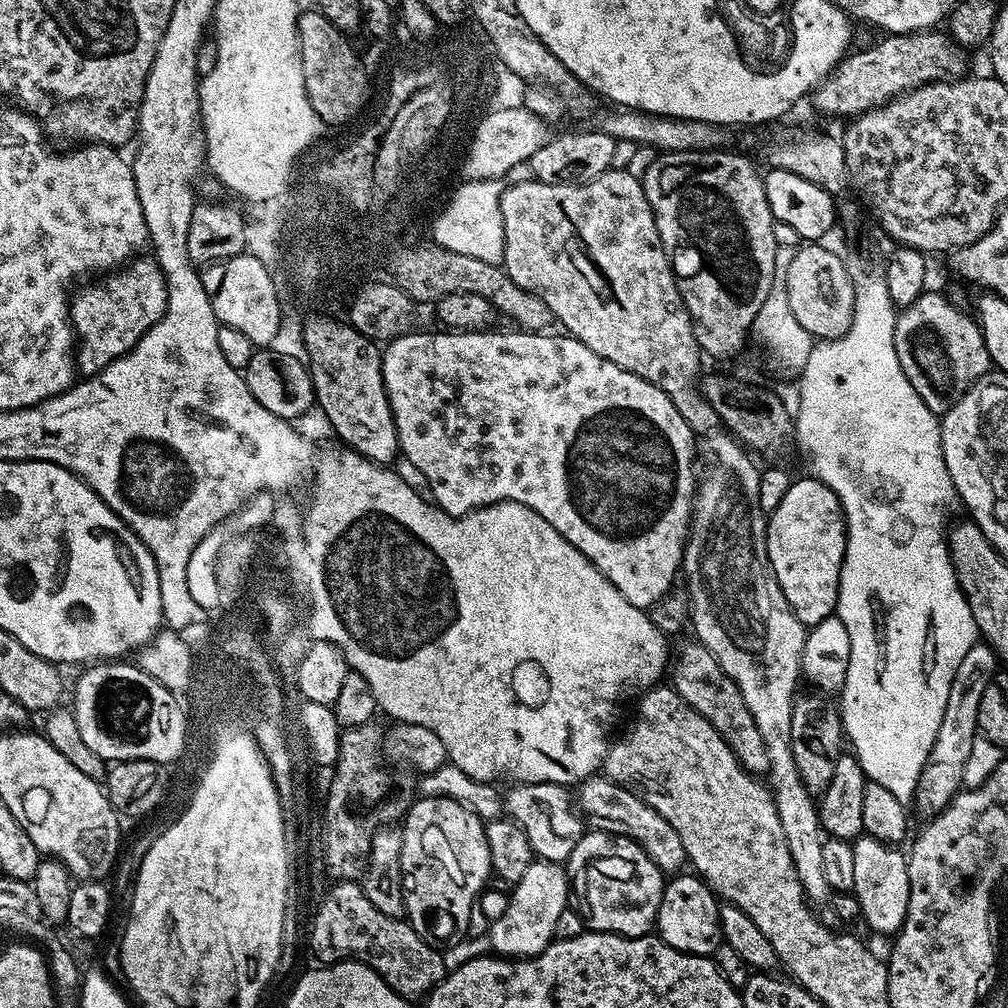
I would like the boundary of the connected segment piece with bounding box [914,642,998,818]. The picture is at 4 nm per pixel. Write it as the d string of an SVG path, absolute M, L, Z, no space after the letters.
M978 642L966 650L966 658L958 664L958 670L954 674L954 682L950 682L950 699L946 702L946 714L942 714L942 726L938 726L938 738L934 738L934 746L926 758L926 766L922 766L922 774L918 778L914 805L916 812L923 818L937 816L943 808L947 808L952 802L953 796L961 791L966 770L966 758L970 758L970 746L974 746L974 738L978 734L978 705L982 702L982 693L986 686L996 677L998 661L996 651L986 642Z

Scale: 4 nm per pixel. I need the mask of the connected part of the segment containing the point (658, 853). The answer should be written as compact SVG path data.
M597 774L590 776L586 780L581 780L578 785L578 791L575 793L574 800L578 805L578 811L586 821L589 829L597 832L613 832L615 836L625 836L642 846L642 850L665 874L676 874L681 871L680 867L685 867L688 855L670 822L658 814L658 810L648 808L645 820L640 820L636 828L630 821L620 821L620 811L624 804L637 803L636 793L626 790L621 784L615 784L613 780L608 779L607 775Z

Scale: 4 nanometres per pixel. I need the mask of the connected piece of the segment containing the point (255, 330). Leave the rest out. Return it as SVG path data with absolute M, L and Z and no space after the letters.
M245 254L207 265L200 272L200 277L210 298L210 306L223 327L242 330L242 334L246 334L254 346L271 345L268 343L280 332L282 315L274 283L266 272L266 266Z

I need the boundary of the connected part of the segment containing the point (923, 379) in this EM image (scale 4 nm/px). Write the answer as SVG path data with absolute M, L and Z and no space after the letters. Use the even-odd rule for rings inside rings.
M925 290L911 306L897 315L894 346L898 350L898 362L902 362L906 378L910 378L910 386L918 390L922 402L926 402L926 406L930 406L930 410L937 414L949 412L960 401L965 390L992 368L992 359L986 350L980 325L969 313L967 316L966 313L959 312L946 297L939 296L932 290Z

